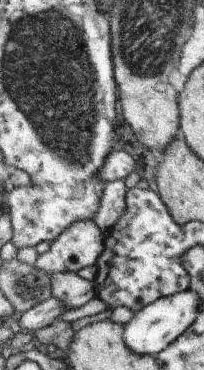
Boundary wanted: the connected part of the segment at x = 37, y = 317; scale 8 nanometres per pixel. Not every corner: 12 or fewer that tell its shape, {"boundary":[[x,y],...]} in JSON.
{"boundary":[[52,295],[24,313],[20,325],[32,332],[60,320],[68,310]]}

